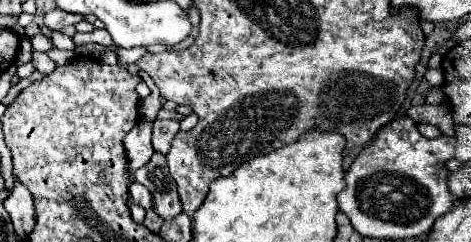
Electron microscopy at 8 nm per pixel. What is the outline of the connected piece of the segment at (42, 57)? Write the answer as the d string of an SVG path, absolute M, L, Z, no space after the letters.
M33 53L33 59L35 59L35 69L41 73L41 75L49 75L55 71L55 61L51 61L45 53Z

